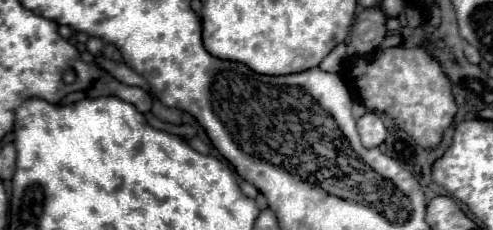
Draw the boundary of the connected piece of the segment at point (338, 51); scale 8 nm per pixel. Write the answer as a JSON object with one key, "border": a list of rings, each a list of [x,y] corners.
{"border":[[[337,44],[319,64],[321,70],[325,72],[339,72],[343,66],[343,58],[345,58],[345,44]]]}

